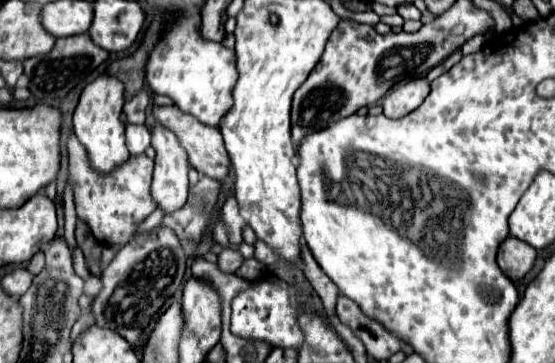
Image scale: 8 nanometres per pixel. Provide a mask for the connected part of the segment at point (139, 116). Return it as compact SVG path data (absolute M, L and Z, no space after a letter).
M143 87L129 103L125 103L123 113L127 115L127 123L143 123L145 121L145 109L149 105L151 89Z

